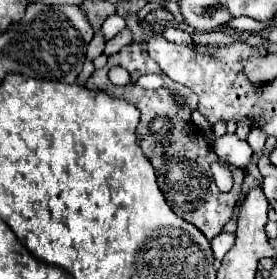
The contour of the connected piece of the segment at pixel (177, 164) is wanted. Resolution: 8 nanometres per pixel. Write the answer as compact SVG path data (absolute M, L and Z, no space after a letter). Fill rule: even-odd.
M131 42L129 46L121 48L117 54L111 54L107 60L107 66L101 70L95 70L91 74L91 78L85 82L85 86L89 86L89 90L101 90L107 94L121 94L121 98L131 100L139 112L141 112L141 122L137 126L137 140L139 146L143 150L143 154L149 158L149 162L153 164L155 172L157 172L157 180L159 180L159 188L167 200L167 204L171 206L171 210L183 218L185 222L197 226L205 238L215 238L223 226L231 220L233 216L233 208L235 204L241 200L241 184L243 184L243 176L245 170L241 168L231 168L233 178L235 178L235 188L231 188L231 192L221 192L215 186L213 174L211 174L211 164L219 162L219 156L215 156L213 146L205 140L203 132L197 130L191 122L191 112L197 108L197 96L183 88L177 90L183 96L187 96L189 104L187 106L177 106L173 102L173 96L169 94L169 88L159 88L159 90L143 90L137 86L139 76L149 74L149 72L157 72L163 76L159 64L155 60L151 60L147 56L147 50L141 48L141 44ZM113 66L123 66L131 72L131 84L127 86L113 86L107 78L109 68Z

